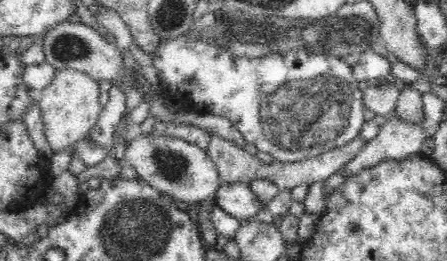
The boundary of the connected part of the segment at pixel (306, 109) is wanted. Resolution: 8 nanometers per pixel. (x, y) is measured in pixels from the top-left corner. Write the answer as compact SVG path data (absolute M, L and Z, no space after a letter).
M186 34L173 40L161 41L151 55L151 63L157 69L162 95L173 100L180 110L191 109L211 119L227 117L242 133L247 143L253 143L257 151L269 153L274 161L295 163L308 157L331 151L356 139L361 124L365 122L362 90L358 87L352 66L335 54L312 53L310 47L285 55L271 53L263 57L233 57L224 49L217 50L204 41L189 43Z

